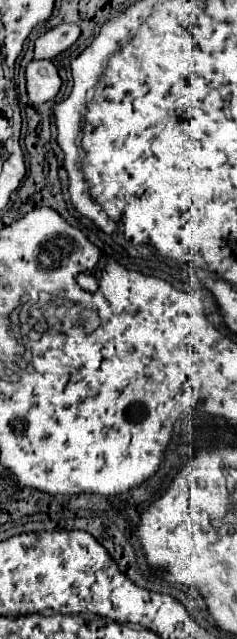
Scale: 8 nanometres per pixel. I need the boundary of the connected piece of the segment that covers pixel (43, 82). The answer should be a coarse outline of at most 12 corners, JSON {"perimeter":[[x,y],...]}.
{"perimeter":[[31,61],[25,71],[31,105],[51,101],[61,77],[51,61]]}

